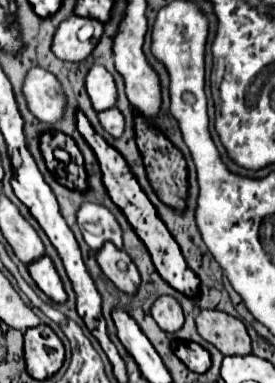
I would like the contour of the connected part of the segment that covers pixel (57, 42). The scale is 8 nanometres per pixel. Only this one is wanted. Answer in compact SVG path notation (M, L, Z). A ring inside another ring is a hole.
M70 16L66 22L62 22L54 34L54 42L52 42L52 52L60 58L60 60L66 60L66 62L80 62L80 60L86 60L92 50L96 48L96 44L100 42L104 34L104 26L94 20L94 18L82 18L82 16ZM84 24L92 24L96 30L94 30L94 36L88 40L88 42L80 42L78 40L78 30L84 26Z

